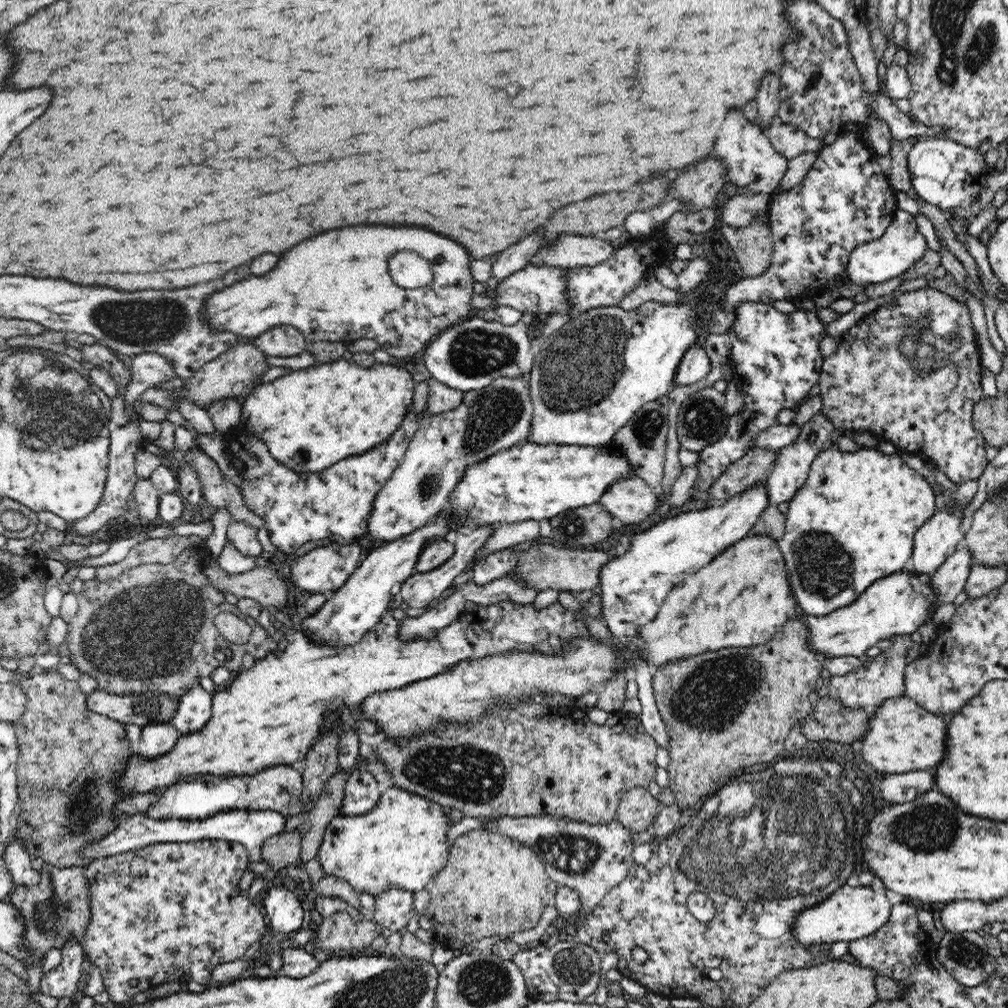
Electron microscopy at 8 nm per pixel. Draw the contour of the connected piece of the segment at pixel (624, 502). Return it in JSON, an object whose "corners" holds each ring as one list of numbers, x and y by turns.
{"corners":[[637,475,618,478,602,493,597,504,607,510,616,523,640,523,658,505,657,490]]}

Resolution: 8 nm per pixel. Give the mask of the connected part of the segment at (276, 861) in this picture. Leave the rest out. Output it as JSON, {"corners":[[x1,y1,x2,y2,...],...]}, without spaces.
{"corners":[[292,831,292,836,274,836,270,844,262,846,262,860,266,860,271,868,280,870,300,859,302,831]]}

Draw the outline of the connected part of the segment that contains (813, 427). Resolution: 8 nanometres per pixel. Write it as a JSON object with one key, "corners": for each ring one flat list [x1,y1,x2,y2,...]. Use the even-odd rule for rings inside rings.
{"corners":[[822,410,821,412,818,411,806,424,802,425,798,440,779,450,776,464,772,466,768,479,764,483,769,505,777,507,778,504,789,503,796,496,798,490,802,488,802,485,808,479,814,458,820,451,834,445,834,437,837,432,834,424,830,421,830,417,826,413,822,413]]}

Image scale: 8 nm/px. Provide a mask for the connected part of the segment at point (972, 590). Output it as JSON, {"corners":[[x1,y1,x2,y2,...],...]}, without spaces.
{"corners":[[970,565,963,591,968,599,988,596,992,590,1007,582,1007,565,1000,568]]}

